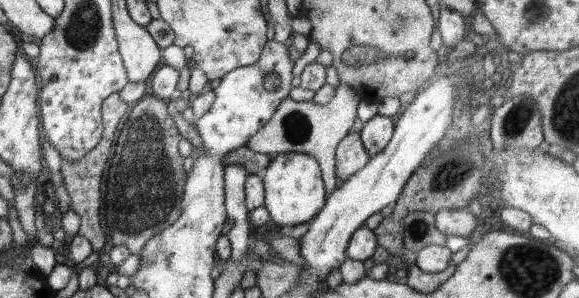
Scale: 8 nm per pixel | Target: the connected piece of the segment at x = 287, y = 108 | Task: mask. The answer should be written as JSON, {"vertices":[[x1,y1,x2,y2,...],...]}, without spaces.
{"vertices":[[343,82,335,87,335,95,328,104,318,104,313,100,296,102,290,97,285,98,272,115,272,119,250,138,246,146,250,150,274,156,277,153,292,151,309,154,318,161,321,168,321,177,325,184,325,193,328,197,337,189,335,152,338,143,347,134,350,134,350,130,356,122,360,101,357,92]]}

